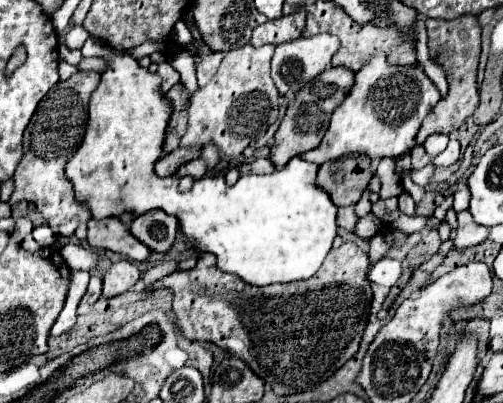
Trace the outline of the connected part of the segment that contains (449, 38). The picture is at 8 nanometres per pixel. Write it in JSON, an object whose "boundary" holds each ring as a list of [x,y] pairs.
{"boundary":[[[466,16],[462,20],[452,20],[452,22],[430,18],[430,20],[426,20],[426,28],[428,28],[430,58],[438,66],[442,66],[446,80],[448,80],[448,94],[424,118],[417,135],[418,144],[423,144],[424,140],[434,132],[452,134],[454,130],[458,130],[464,124],[464,120],[478,106],[478,86],[476,86],[476,68],[478,68],[478,58],[480,58],[480,24],[478,24],[478,18]]]}

